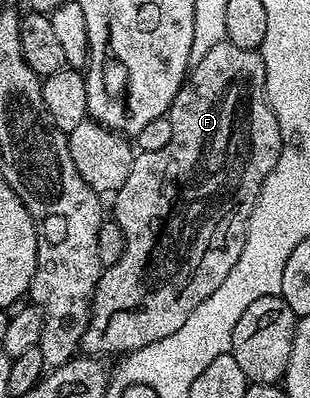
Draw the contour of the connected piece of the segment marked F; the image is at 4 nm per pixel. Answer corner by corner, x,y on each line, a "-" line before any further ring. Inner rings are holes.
222,42
211,49
199,63
190,68
189,74
183,80
177,97
171,102
169,118
173,125
173,137
165,149
157,149
157,153
145,153
139,151
135,156
133,165
129,169
129,177
125,177
125,185
121,185
119,191
114,192
115,212
113,218
117,225
121,225
125,237
125,249
121,253
121,261
117,265
106,268
99,277
99,284
95,286
95,294
91,296
91,316
87,319
87,328
83,334
81,351
87,357
108,357
107,355
122,356
141,349
145,345
153,345
153,341
161,341
161,337
169,337
169,333
177,333
185,321
189,321
189,313
205,301
225,281
229,269
237,265
237,257
241,257
241,249
245,249
245,237
247,236
247,222
255,208
257,197
263,188
263,182
267,180
267,174
277,165
279,154
283,148
281,129
277,125
277,117
273,109
267,103
265,90
265,61
259,51
241,49
229,42

